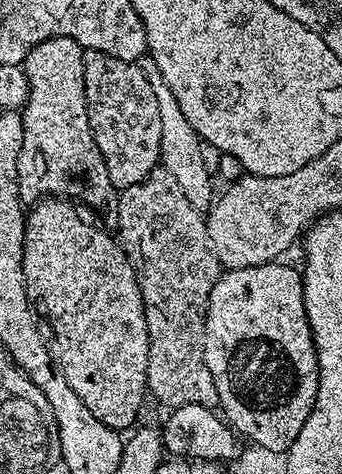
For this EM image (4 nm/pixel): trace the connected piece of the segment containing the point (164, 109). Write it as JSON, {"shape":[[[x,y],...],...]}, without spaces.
{"shape":[[[144,61],[142,68],[147,73],[149,84],[153,88],[153,96],[157,96],[157,112],[161,116],[161,148],[159,149],[159,162],[165,169],[177,179],[177,185],[183,189],[189,204],[201,212],[211,209],[213,193],[211,194],[211,182],[213,175],[205,170],[203,160],[200,157],[200,143],[203,140],[197,132],[193,132],[193,124],[185,120],[181,108],[173,92],[169,92],[169,84],[161,80],[161,72],[150,61]]]}

